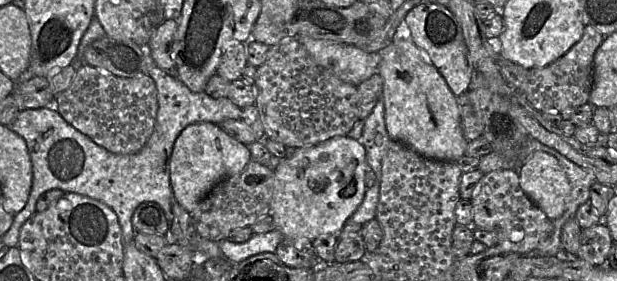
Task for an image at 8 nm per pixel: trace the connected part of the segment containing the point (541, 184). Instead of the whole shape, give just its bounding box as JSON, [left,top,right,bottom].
[518,151,570,220]

